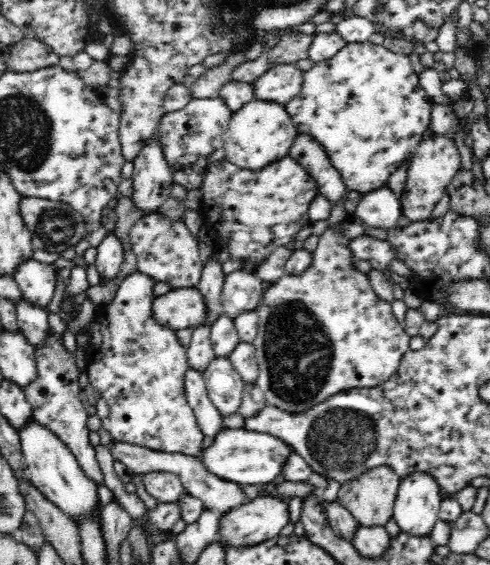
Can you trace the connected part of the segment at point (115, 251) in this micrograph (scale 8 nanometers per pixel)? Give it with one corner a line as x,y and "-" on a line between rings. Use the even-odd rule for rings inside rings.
109,234
104,238
97,247
97,255
95,259
95,268
99,274
100,282
111,282
123,264
123,247
120,240

